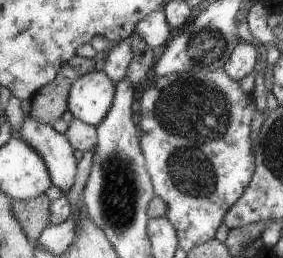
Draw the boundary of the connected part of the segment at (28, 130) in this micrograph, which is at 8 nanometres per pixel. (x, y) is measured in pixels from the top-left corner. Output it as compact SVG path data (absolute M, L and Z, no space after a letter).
M26 117L20 136L35 146L47 162L54 185L67 194L75 185L79 161L75 157L75 148L66 134L55 131L51 125Z

